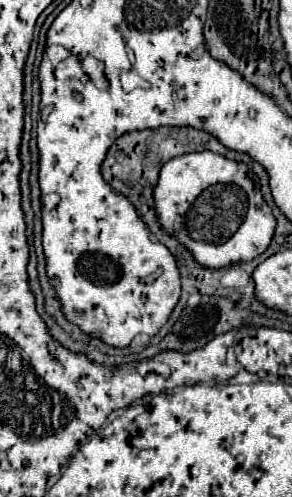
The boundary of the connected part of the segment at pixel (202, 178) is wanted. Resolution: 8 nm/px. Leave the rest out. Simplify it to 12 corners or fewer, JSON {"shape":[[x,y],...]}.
{"shape":[[211,150],[163,164],[161,226],[205,268],[267,250],[251,168]]}

